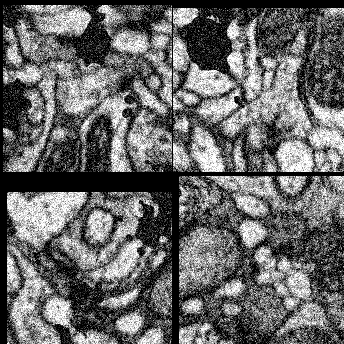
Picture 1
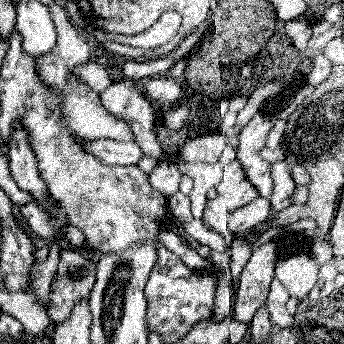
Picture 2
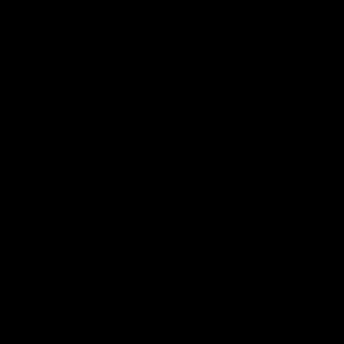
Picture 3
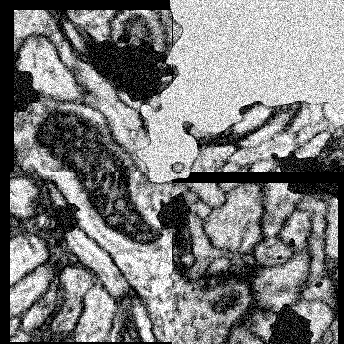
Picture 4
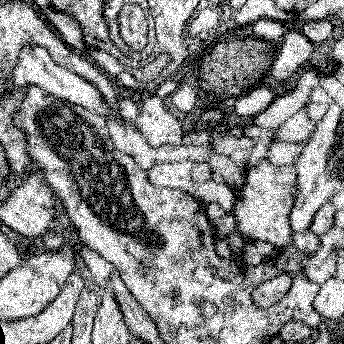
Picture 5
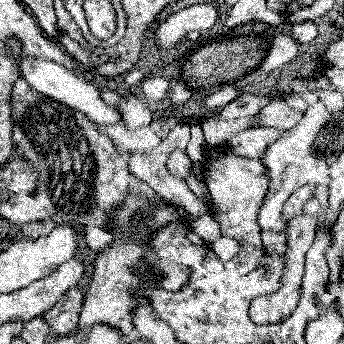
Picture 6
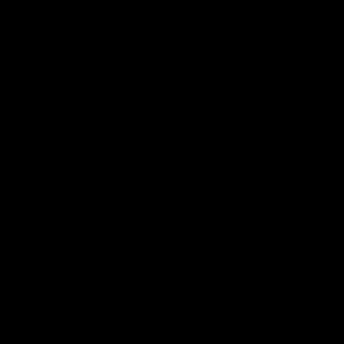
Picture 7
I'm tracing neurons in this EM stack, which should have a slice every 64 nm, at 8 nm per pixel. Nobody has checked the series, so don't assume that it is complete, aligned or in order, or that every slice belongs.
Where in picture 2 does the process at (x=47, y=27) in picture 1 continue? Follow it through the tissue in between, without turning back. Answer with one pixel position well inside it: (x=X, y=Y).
(x=115, y=154)

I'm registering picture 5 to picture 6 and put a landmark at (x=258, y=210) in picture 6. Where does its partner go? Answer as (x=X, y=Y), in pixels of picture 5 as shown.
(x=291, y=216)

